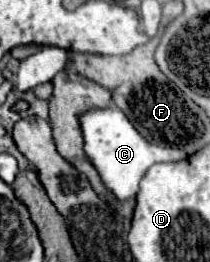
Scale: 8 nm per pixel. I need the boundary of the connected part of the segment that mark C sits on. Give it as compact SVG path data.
M104 107L104 109L88 109L80 117L82 137L84 137L84 153L92 167L96 167L102 185L118 199L128 201L136 195L138 183L144 177L144 173L160 161L180 161L186 157L180 147L160 147L154 143L148 143L128 121L128 117L118 107Z

